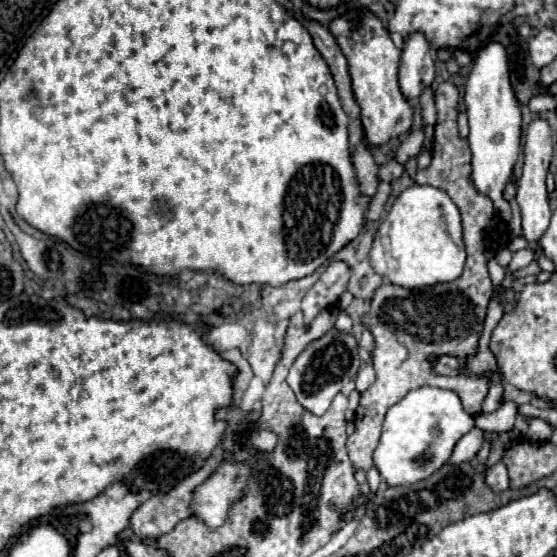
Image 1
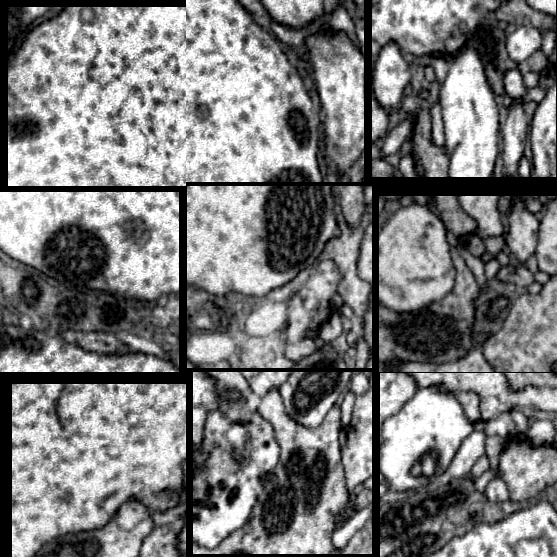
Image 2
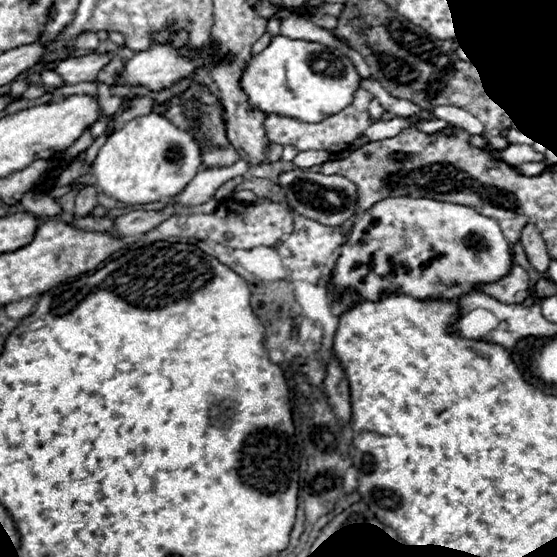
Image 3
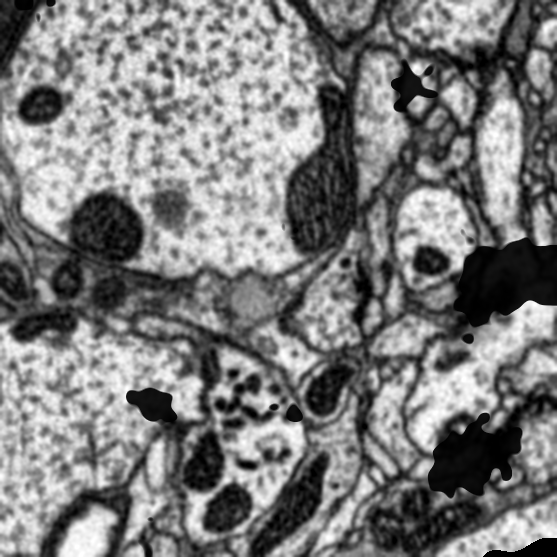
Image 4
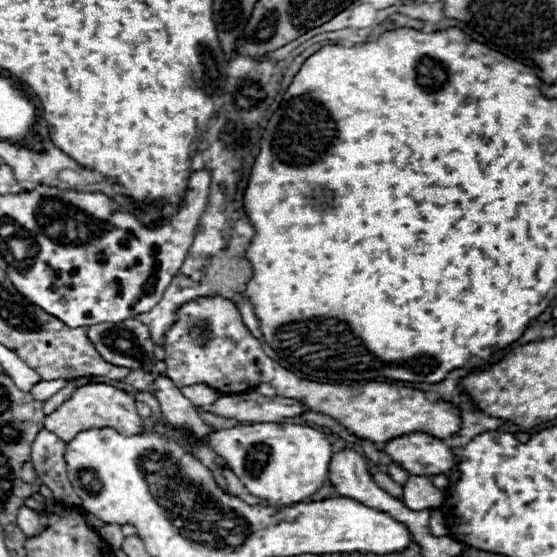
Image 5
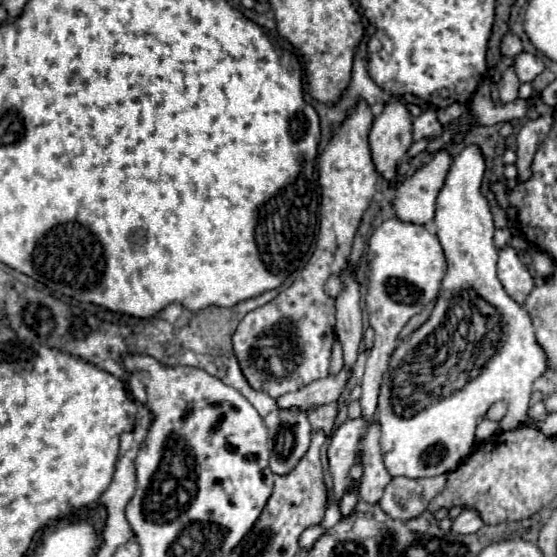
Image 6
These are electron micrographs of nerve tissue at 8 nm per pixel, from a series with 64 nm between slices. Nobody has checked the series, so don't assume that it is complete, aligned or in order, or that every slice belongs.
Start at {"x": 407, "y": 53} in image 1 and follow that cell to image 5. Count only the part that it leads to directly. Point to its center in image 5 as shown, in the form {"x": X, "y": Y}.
{"x": 417, "y": 454}

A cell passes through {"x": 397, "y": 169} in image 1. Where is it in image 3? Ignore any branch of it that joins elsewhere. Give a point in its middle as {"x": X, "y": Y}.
{"x": 86, "y": 199}

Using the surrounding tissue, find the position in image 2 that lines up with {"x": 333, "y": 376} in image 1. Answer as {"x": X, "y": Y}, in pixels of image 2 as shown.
{"x": 328, "y": 384}

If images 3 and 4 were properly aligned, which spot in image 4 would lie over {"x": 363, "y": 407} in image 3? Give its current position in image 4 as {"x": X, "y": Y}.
{"x": 120, "y": 339}

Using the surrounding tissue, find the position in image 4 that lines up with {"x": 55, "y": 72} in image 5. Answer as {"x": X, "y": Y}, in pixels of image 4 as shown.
{"x": 56, "y": 478}

